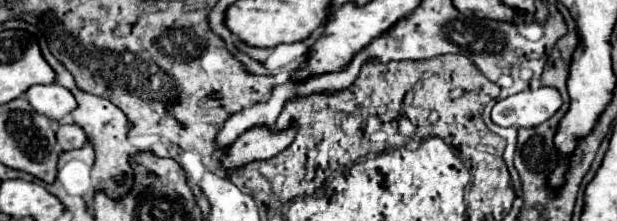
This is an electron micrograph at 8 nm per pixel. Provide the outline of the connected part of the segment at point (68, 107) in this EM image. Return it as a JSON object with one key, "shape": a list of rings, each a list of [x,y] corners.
{"shape":[[[57,83],[33,85],[23,97],[39,115],[45,115],[51,121],[63,121],[63,117],[77,107],[75,97]]]}

